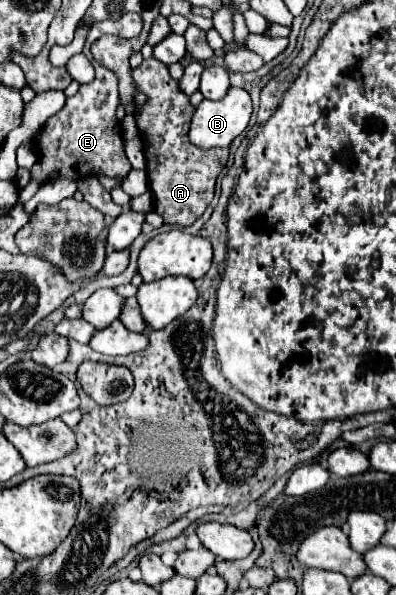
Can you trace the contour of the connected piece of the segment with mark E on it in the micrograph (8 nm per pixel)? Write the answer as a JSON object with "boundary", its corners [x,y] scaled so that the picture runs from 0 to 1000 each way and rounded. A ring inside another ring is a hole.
{"boundary":[[[268,35],[237,39],[227,49],[232,55],[217,66],[212,92],[232,103],[242,116],[242,133],[232,139],[202,143],[197,156],[187,163],[167,166],[167,176],[152,190],[131,193],[116,210],[101,220],[101,267],[81,281],[81,297],[101,304],[121,304],[121,297],[177,297],[177,301],[207,301],[227,291],[263,291],[268,297],[313,297],[328,287],[328,274],[313,261],[308,227],[303,227],[303,207],[293,200],[293,180],[303,173],[298,166],[298,139],[268,139],[268,116],[247,109],[232,92],[227,79],[242,66],[253,66],[268,55]]]}

